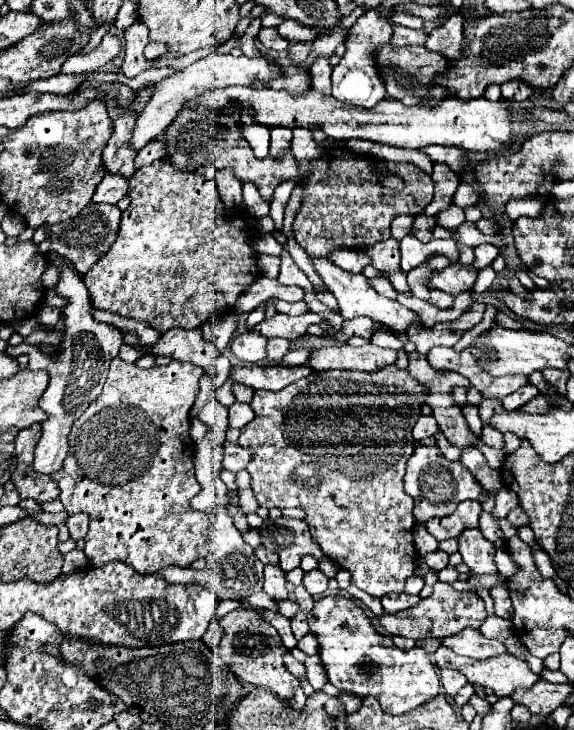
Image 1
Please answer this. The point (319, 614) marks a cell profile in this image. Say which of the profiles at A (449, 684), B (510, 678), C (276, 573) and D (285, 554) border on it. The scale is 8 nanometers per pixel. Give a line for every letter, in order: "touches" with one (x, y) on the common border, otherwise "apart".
A: touches (439, 681)
B: touches (434, 662)
C: apart
D: apart

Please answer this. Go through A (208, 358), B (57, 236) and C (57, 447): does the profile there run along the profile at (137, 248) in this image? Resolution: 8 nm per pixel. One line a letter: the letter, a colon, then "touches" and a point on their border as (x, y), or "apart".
A: touches (181, 327)
B: touches (110, 244)
C: touches (88, 293)

